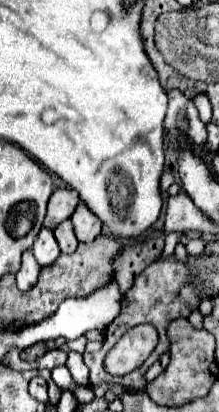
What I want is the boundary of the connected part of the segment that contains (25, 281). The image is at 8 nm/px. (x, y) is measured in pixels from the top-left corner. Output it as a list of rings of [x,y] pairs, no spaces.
[[[26,250],[22,254],[22,266],[20,270],[16,272],[16,282],[18,282],[18,288],[20,290],[30,290],[34,286],[34,282],[38,280],[38,274],[40,274],[40,264],[36,262],[34,254],[30,250]]]

